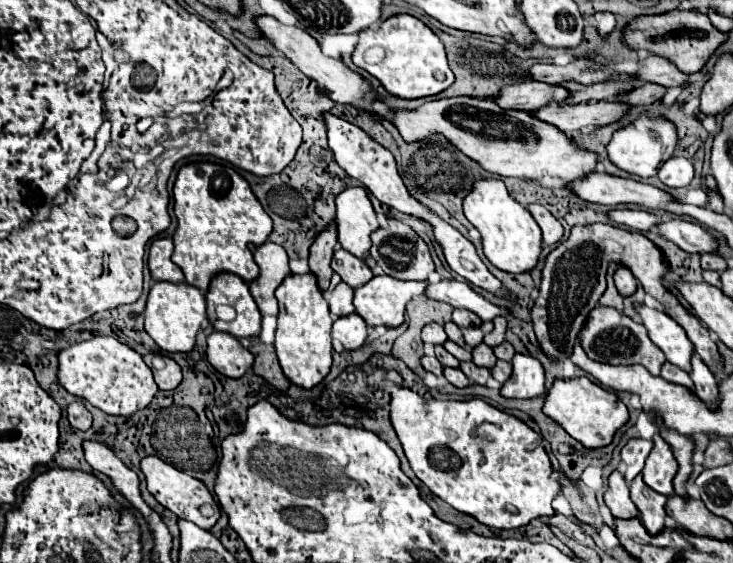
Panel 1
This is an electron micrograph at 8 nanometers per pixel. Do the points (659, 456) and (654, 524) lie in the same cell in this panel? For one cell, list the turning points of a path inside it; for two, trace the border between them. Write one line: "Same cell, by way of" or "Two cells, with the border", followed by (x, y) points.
Two cells, with the border (641, 474), (648, 487), (651, 487), (659, 494), (665, 495), (667, 498)

